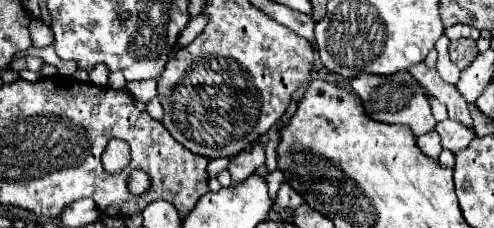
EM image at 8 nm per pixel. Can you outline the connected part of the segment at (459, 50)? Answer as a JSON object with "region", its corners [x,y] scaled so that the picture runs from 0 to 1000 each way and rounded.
{"region":[[[925,171],[909,189],[909,232],[913,232],[913,268],[929,294],[941,303],[949,294],[949,276],[957,276],[957,259],[966,250],[966,197],[953,171]]]}

